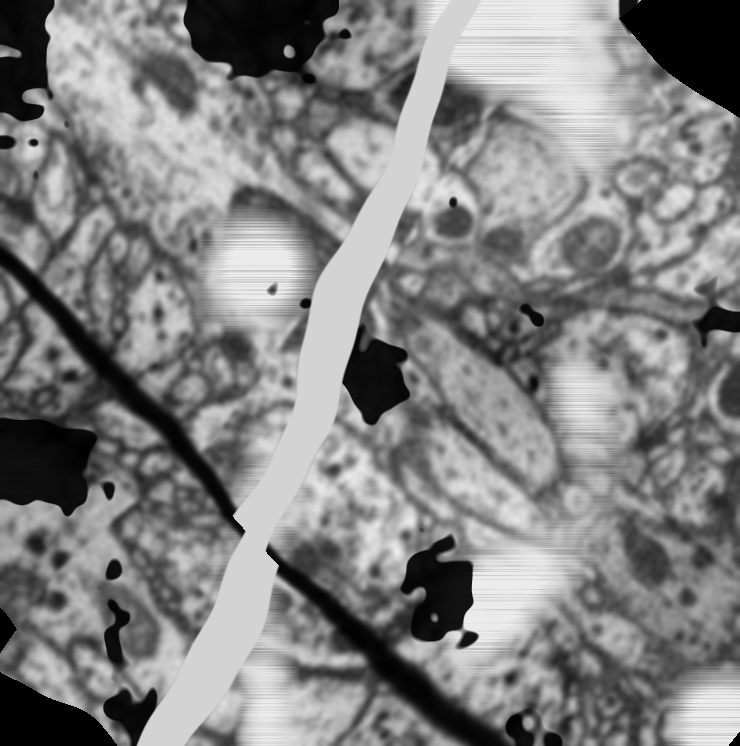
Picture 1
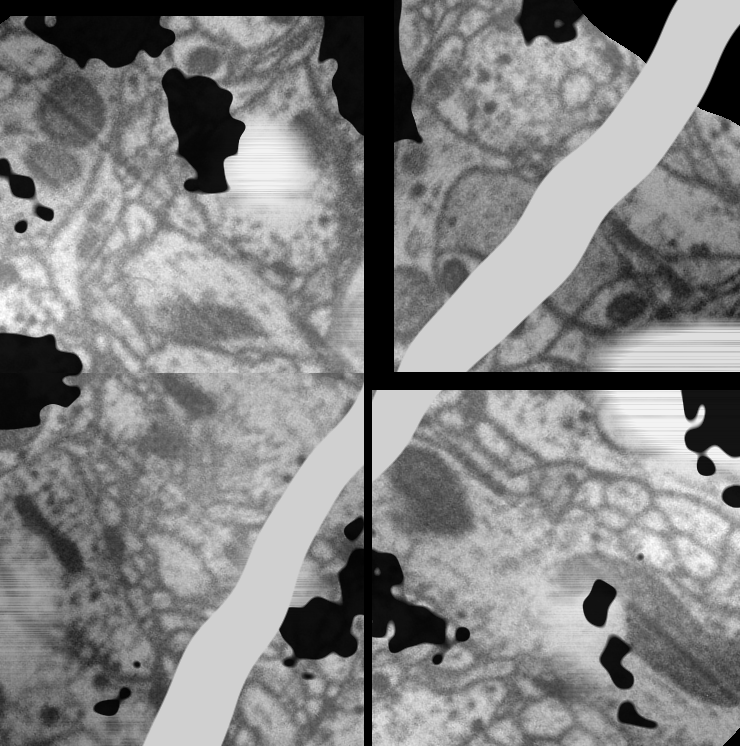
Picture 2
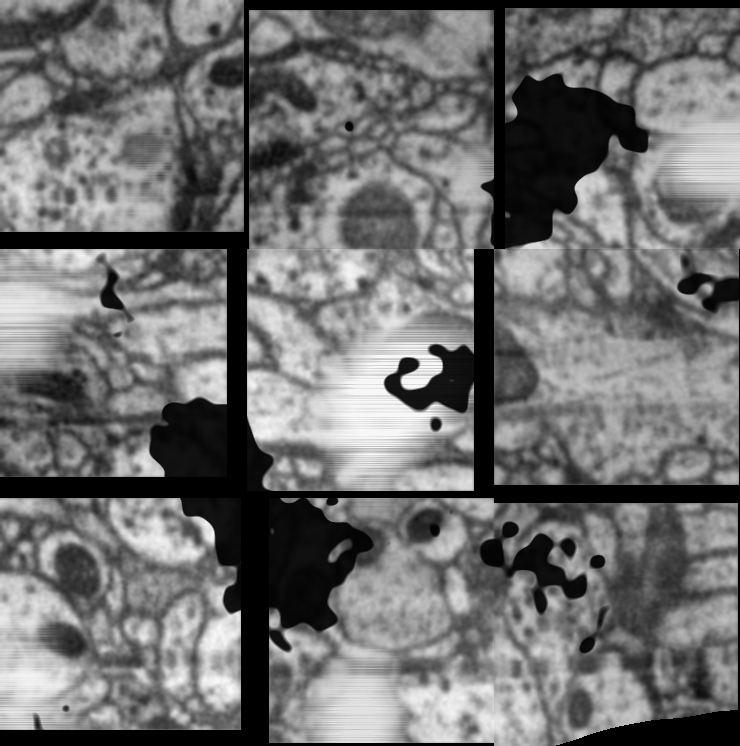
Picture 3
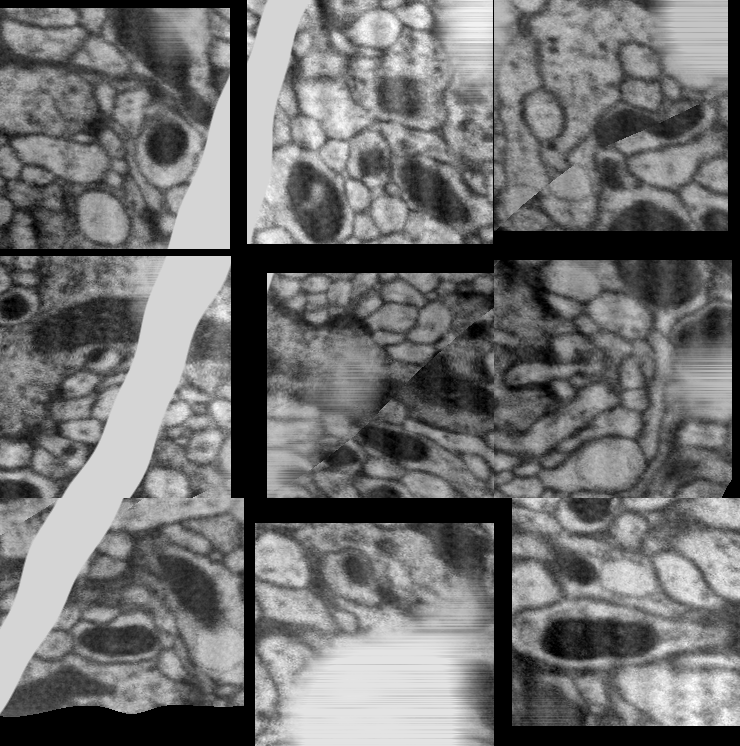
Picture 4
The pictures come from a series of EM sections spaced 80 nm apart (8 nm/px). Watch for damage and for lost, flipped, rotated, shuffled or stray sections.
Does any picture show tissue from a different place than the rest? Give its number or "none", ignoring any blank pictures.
4

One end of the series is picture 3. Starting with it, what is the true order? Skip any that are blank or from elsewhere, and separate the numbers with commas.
3, 1, 2

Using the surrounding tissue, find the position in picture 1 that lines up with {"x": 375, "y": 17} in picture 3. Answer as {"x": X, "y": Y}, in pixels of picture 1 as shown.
{"x": 122, "y": 594}

